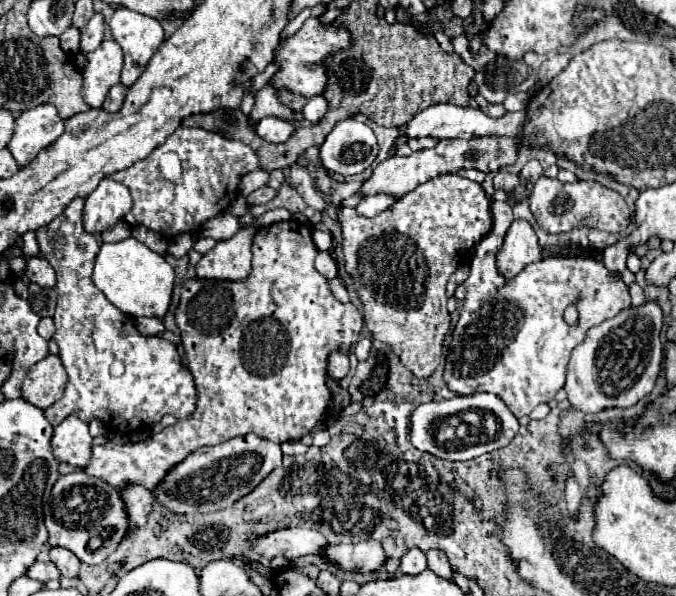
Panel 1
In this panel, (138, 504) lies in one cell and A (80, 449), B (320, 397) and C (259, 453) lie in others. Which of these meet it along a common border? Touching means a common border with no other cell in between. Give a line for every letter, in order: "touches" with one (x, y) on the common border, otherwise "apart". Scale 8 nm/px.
A: apart
B: touches (136, 485)
C: touches (153, 496)

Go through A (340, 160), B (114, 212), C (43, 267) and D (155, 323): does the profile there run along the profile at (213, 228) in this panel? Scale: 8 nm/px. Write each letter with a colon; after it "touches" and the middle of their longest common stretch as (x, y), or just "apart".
A: apart
B: apart
C: apart
D: apart

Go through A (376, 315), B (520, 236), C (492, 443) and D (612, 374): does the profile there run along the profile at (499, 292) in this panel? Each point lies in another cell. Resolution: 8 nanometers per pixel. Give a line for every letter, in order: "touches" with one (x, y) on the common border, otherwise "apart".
A: touches (481, 238)
B: touches (497, 252)
C: touches (495, 395)
D: touches (585, 337)

